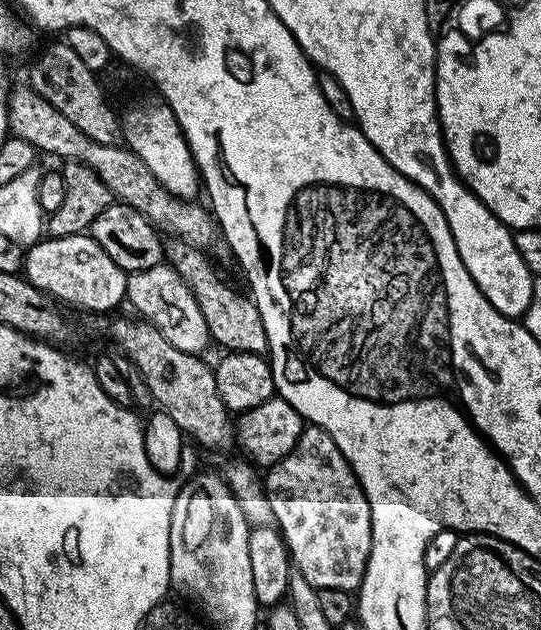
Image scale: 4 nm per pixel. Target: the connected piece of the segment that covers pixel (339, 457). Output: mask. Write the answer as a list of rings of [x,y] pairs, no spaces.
[[[304,426],[293,453],[266,472],[265,490],[275,523],[287,543],[287,550],[291,552],[291,562],[298,575],[305,577],[305,581],[317,589],[354,592],[363,580],[365,565],[369,561],[371,514],[359,479],[345,461],[341,449],[337,449],[333,437],[329,437],[329,433],[320,427]]]

